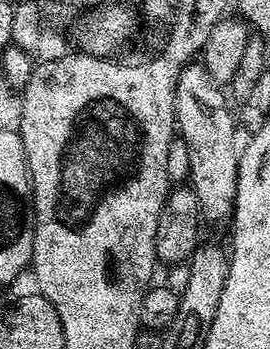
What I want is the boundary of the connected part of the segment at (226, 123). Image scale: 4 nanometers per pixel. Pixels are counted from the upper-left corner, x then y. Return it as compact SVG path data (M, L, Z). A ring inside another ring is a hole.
M190 63L185 66L175 87L175 124L178 136L189 147L189 178L190 188L197 195L199 211L204 222L223 221L235 211L237 195L237 175L239 174L240 142L235 142L235 117L223 98L224 90L215 84L201 63Z

